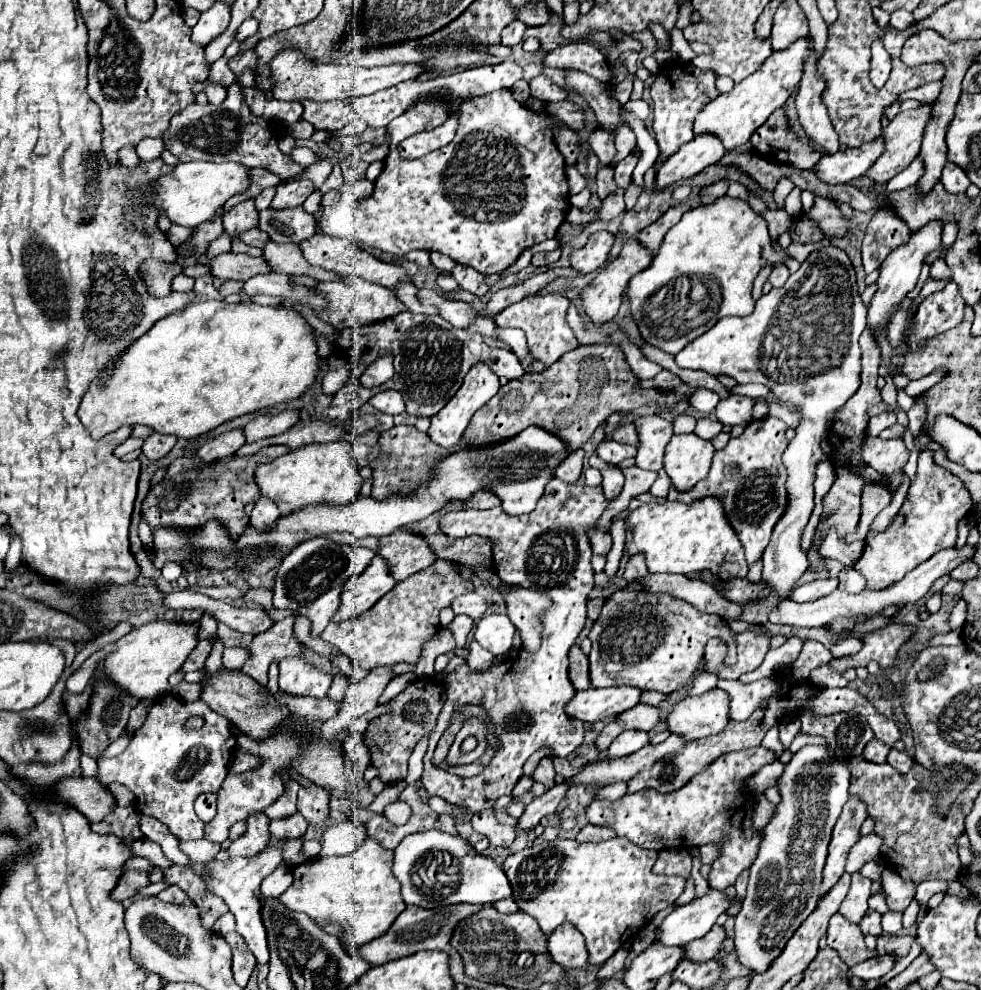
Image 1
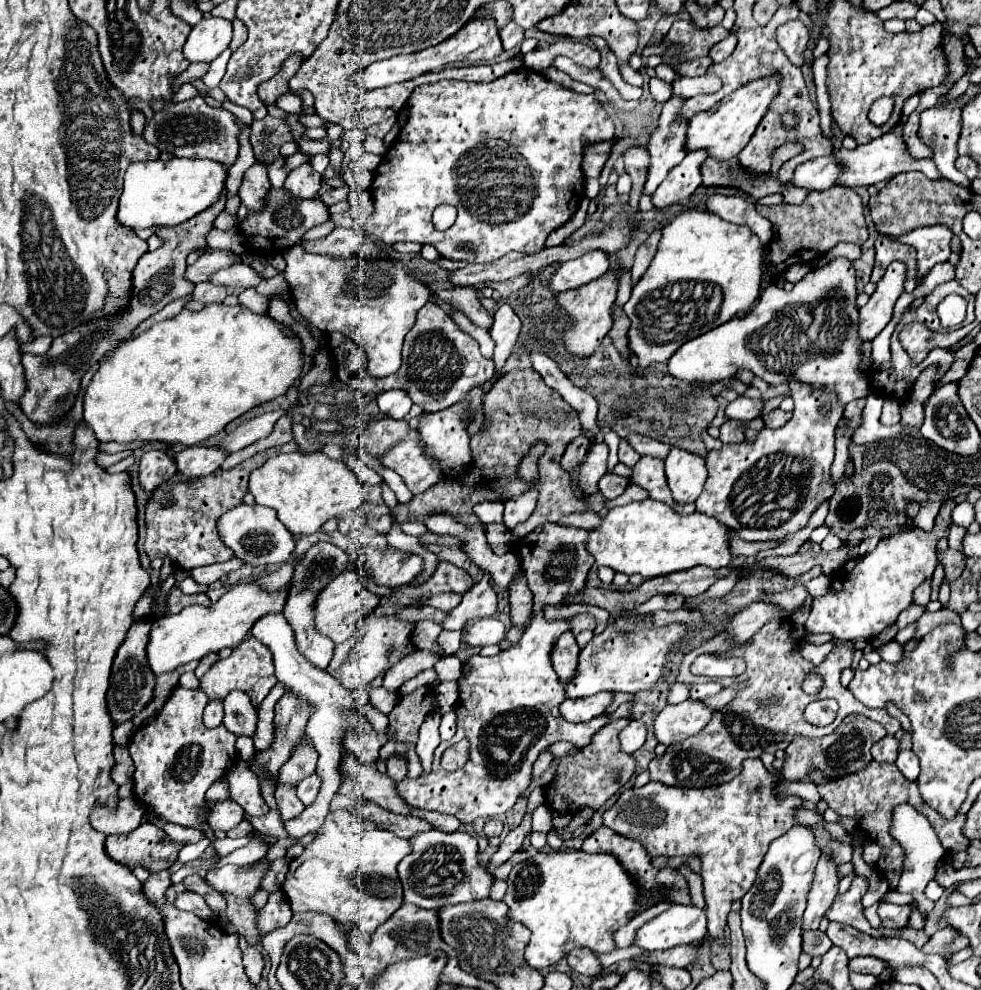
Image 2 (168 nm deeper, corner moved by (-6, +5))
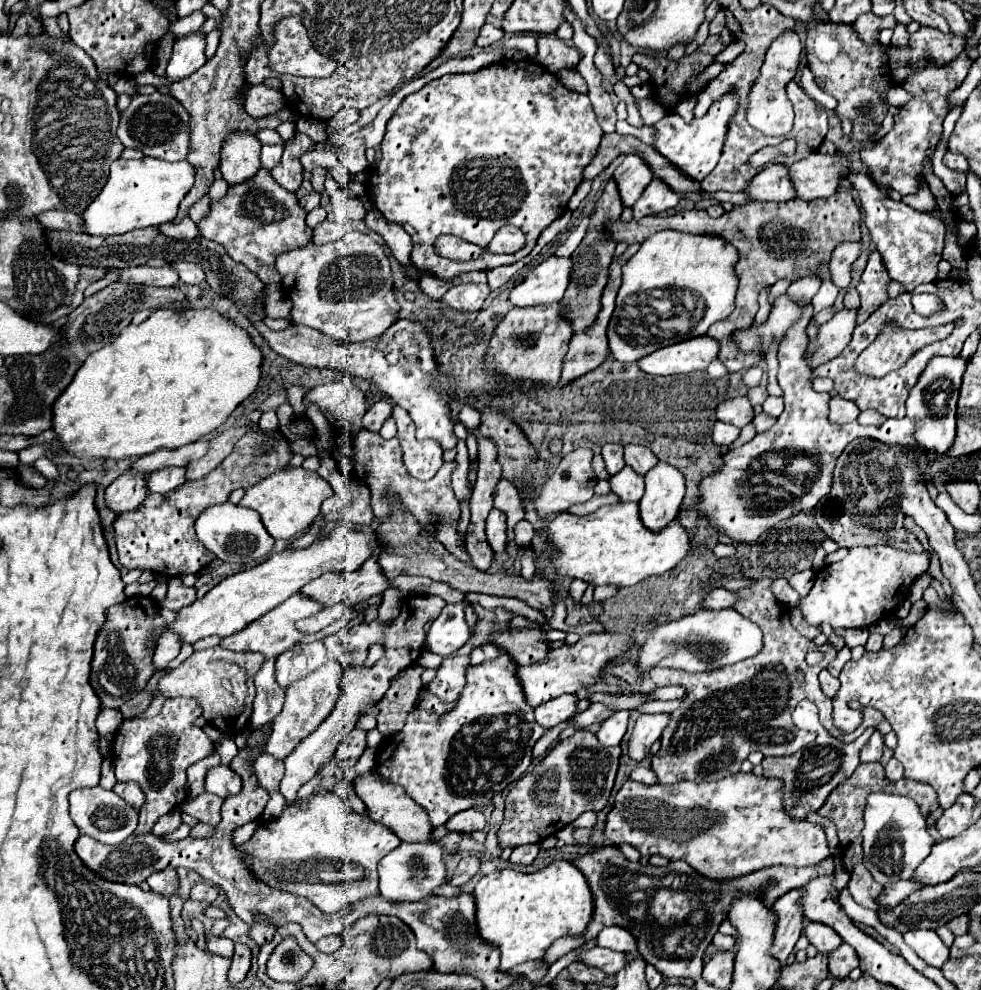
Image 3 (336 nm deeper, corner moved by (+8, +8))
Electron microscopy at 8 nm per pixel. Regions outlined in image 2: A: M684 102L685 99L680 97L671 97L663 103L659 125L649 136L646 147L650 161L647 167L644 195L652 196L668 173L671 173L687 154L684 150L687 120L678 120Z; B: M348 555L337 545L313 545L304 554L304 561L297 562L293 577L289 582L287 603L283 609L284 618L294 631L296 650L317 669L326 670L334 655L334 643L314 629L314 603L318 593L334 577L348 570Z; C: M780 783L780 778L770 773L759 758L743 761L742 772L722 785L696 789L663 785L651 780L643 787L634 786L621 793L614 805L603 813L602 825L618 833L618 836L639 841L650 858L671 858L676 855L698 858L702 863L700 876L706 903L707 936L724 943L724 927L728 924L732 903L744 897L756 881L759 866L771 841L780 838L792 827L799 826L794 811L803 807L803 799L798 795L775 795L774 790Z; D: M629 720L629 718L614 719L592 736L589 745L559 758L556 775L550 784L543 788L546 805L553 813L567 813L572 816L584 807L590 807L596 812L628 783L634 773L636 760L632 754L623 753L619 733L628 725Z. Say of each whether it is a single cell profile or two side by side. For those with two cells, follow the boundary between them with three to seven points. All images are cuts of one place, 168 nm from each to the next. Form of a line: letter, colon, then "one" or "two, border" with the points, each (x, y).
A: one
B: one
C: one
D: one

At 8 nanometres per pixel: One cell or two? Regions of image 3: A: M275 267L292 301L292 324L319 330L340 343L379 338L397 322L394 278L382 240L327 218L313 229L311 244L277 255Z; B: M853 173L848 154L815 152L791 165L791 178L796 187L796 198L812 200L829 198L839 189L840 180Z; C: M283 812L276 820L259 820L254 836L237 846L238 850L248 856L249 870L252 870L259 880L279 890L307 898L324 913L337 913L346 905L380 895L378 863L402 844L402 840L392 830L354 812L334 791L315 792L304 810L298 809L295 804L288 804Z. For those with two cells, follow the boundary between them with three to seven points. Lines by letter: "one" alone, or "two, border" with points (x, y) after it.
A: two, border (349, 227), (334, 241), (320, 244), (311, 243)
B: one
C: one

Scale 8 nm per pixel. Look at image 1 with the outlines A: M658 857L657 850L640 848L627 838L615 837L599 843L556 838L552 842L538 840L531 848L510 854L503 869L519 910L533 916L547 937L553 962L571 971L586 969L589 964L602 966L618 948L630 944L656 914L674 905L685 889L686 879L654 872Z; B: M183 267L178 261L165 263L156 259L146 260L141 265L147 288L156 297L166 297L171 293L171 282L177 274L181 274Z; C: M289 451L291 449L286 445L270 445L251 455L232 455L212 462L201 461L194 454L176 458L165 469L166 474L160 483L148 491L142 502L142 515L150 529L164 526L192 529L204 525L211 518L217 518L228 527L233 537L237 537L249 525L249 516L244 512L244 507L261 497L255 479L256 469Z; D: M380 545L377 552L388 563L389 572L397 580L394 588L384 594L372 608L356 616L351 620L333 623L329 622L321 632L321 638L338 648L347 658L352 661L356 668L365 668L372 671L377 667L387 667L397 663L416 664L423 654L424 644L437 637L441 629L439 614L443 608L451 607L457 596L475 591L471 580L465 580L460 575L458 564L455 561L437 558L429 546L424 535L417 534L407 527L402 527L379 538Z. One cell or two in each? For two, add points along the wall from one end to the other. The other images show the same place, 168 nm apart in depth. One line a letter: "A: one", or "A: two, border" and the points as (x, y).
A: two, border (548, 937), (563, 922), (572, 924), (583, 935), (587, 950), (587, 961), (589, 963)
B: one
C: one
D: two, border (437, 559), (423, 569), (397, 582)

